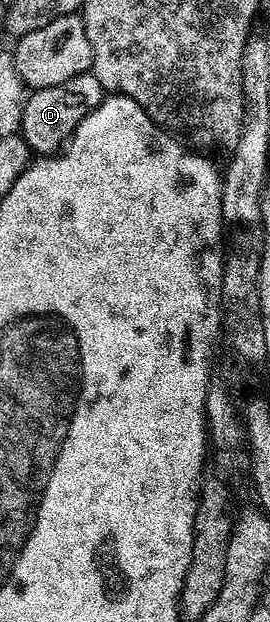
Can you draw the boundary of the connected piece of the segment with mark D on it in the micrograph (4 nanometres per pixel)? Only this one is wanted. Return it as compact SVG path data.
M91 73L71 77L71 81L63 81L63 85L36 88L26 98L19 135L34 156L56 155L72 139L73 131L80 125L85 115L100 107L106 97L107 92L103 85L99 85L99 81Z

